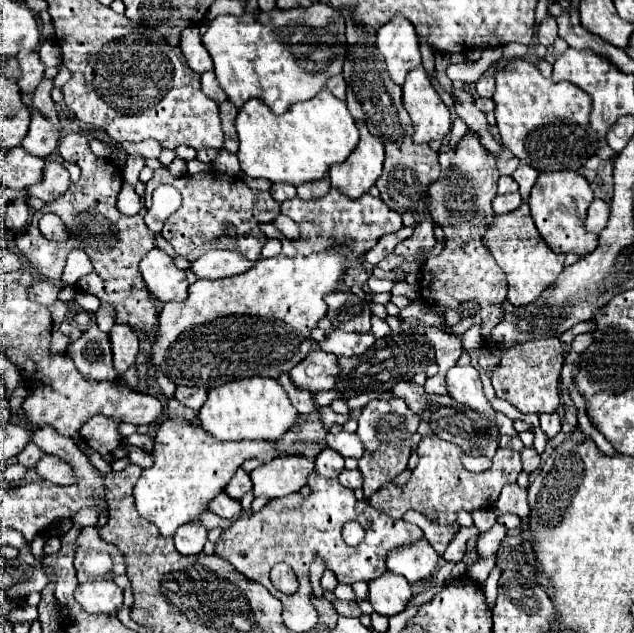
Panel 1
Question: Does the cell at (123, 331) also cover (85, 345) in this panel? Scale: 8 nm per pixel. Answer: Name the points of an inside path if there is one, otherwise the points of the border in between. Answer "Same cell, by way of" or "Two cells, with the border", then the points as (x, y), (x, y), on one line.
Two cells, with the border (109, 335), (113, 352), (114, 368), (118, 373), (118, 379)

